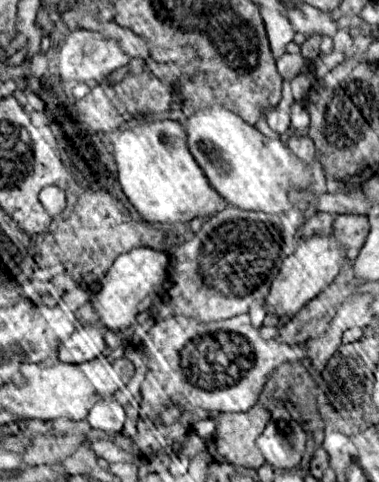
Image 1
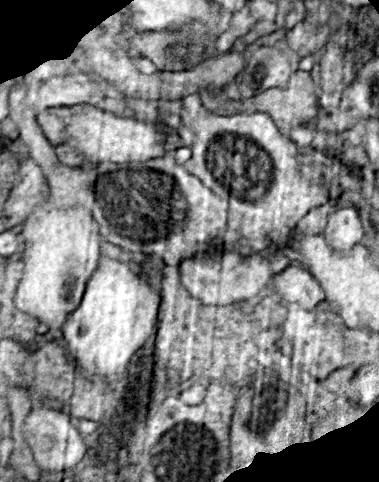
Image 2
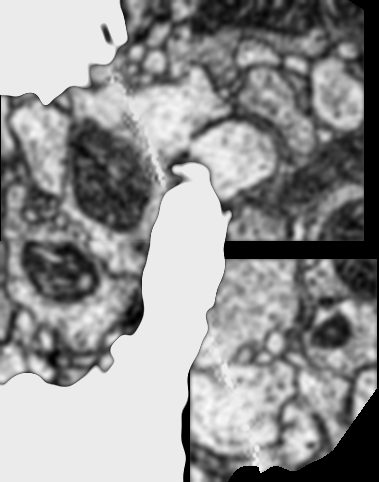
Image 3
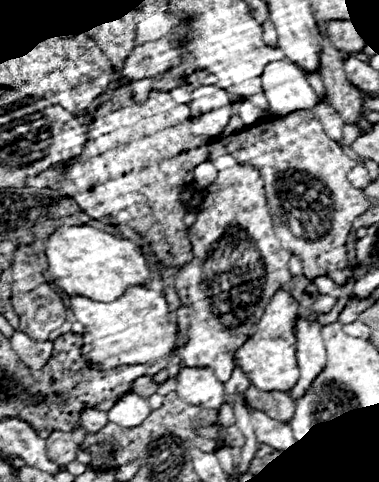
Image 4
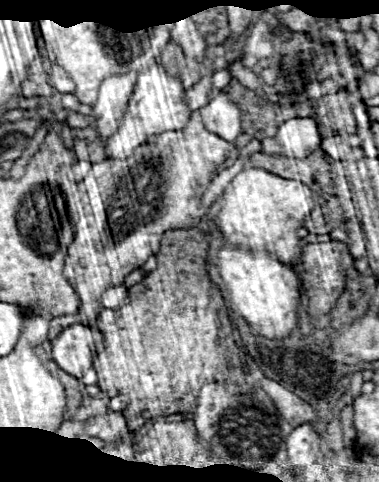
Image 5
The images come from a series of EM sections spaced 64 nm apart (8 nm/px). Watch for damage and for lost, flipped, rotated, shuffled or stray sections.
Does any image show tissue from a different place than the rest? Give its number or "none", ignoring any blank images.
none

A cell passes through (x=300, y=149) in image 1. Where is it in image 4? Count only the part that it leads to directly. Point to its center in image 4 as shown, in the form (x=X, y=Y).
(x=199, y=387)

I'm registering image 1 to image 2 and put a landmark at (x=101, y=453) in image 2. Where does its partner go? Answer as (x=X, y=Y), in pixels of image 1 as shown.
(x=51, y=87)

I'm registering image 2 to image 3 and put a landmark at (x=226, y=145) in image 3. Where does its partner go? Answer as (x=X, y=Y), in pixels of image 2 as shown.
(x=93, y=328)

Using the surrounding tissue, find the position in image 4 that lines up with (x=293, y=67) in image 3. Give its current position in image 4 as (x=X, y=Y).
(x=4, y=320)

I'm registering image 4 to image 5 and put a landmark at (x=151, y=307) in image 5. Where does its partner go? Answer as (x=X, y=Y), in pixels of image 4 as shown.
(x=164, y=185)

